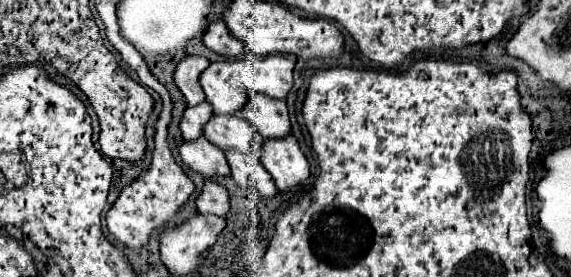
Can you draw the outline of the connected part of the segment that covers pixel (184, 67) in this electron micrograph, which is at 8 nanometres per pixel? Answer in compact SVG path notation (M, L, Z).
M185 55L175 67L173 81L179 87L179 91L183 93L183 97L187 99L187 105L191 105L191 107L205 101L205 95L203 95L201 85L199 85L199 75L207 65L209 65L207 57Z

